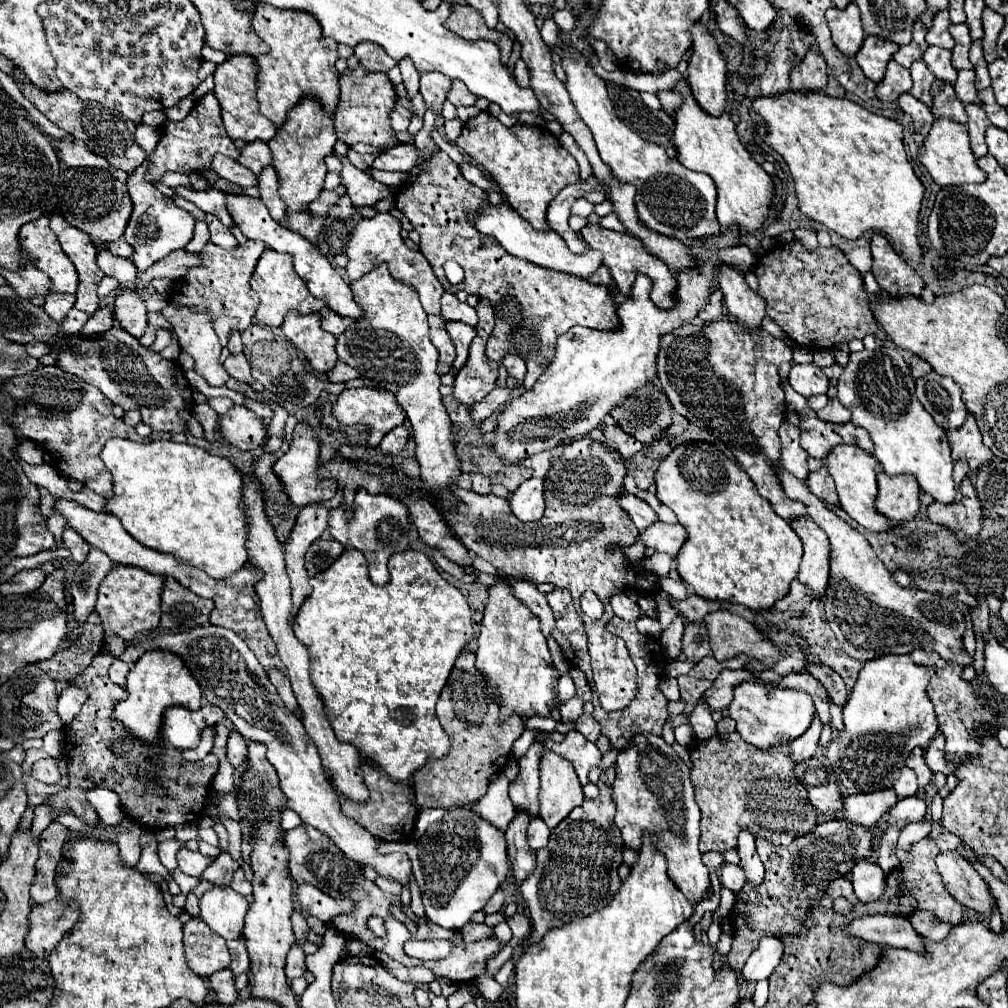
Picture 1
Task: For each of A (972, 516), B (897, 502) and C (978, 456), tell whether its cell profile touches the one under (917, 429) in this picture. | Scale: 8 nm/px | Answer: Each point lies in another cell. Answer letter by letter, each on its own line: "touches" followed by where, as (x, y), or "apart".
A: touches (943, 502)
B: touches (905, 473)
C: touches (949, 446)

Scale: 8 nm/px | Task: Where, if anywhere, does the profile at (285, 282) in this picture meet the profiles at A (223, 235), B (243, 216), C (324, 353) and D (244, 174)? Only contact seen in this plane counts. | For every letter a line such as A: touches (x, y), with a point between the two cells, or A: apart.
A: apart
B: touches (298, 275)
C: touches (297, 311)
D: apart

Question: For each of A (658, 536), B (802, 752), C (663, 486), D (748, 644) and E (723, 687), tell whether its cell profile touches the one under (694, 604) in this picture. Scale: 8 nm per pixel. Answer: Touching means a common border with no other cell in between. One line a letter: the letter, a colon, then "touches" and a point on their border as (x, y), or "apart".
A: apart
B: apart
C: touches (704, 597)
D: touches (709, 612)
E: apart

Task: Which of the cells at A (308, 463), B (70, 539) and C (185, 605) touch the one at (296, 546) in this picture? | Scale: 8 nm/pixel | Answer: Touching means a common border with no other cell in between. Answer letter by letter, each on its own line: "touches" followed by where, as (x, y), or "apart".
A: touches (321, 501)
B: apart
C: apart

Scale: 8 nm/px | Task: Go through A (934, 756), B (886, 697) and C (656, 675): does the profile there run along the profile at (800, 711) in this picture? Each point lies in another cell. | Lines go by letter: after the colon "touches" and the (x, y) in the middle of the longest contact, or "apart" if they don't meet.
A: apart
B: apart
C: apart

